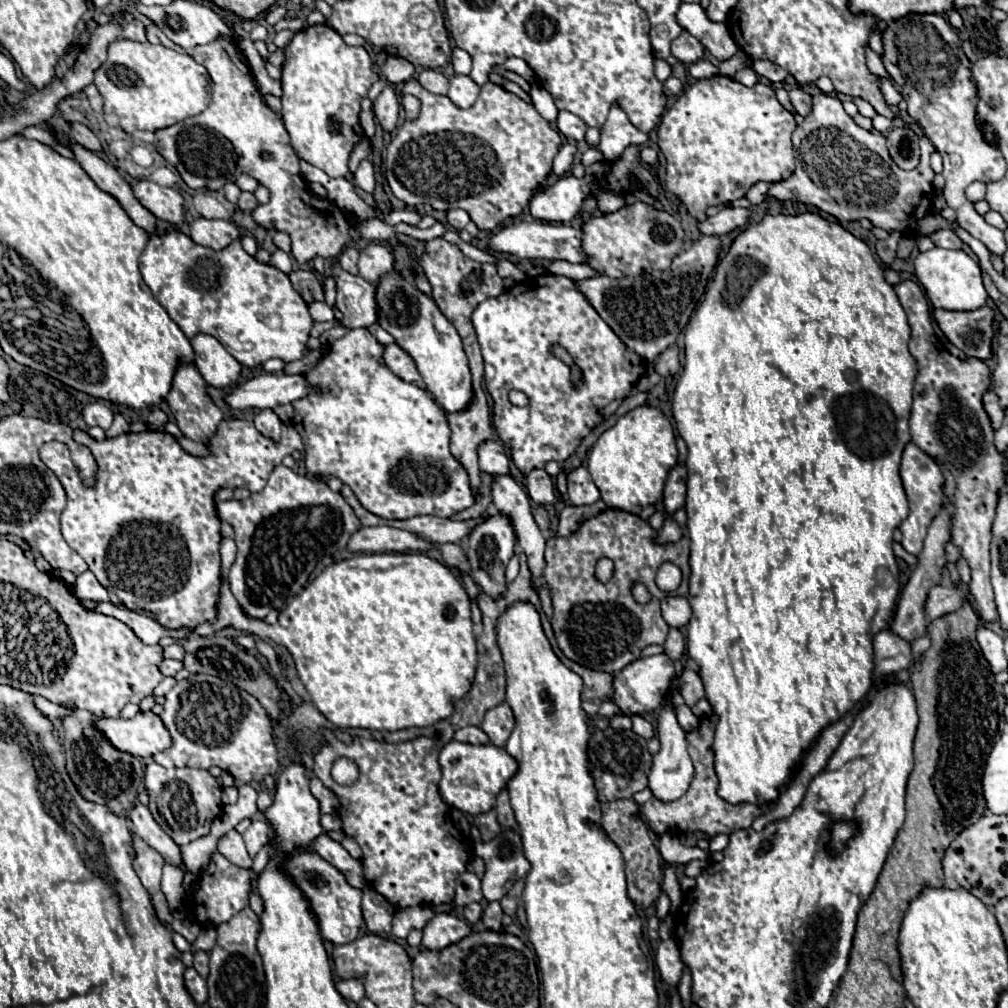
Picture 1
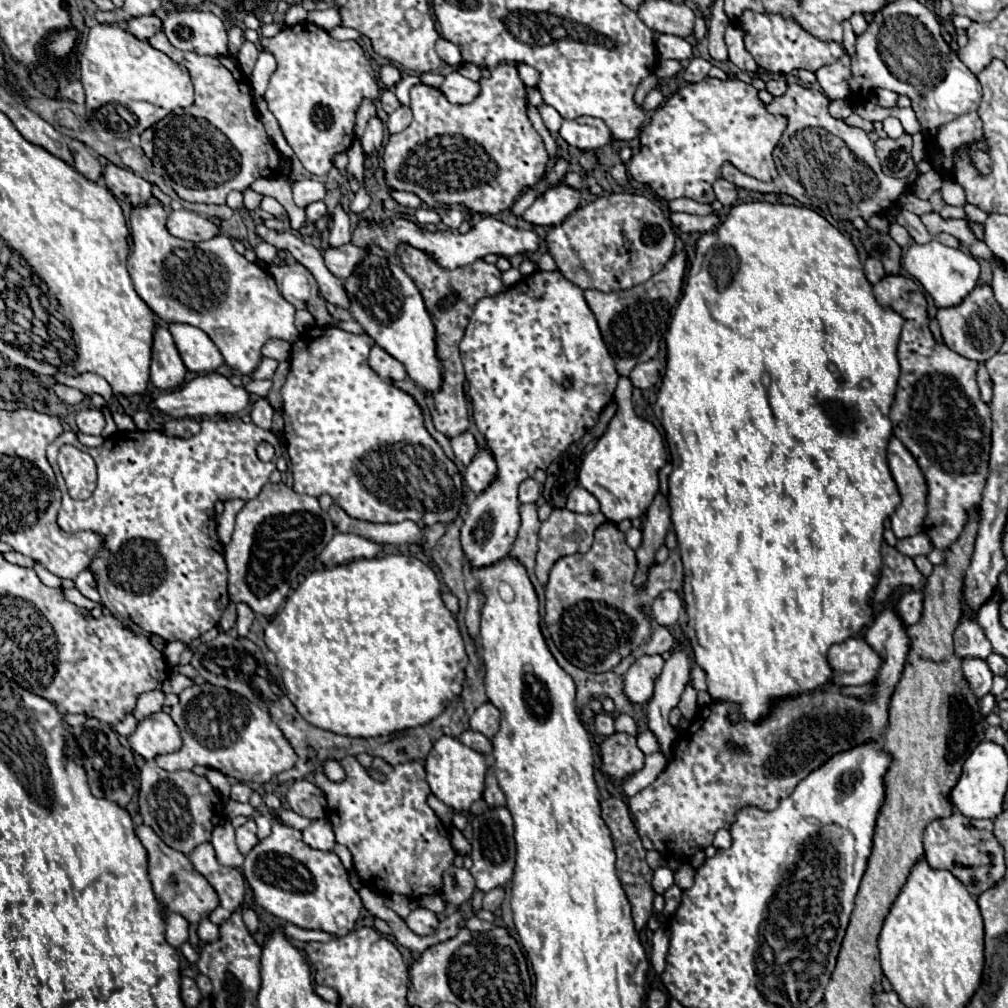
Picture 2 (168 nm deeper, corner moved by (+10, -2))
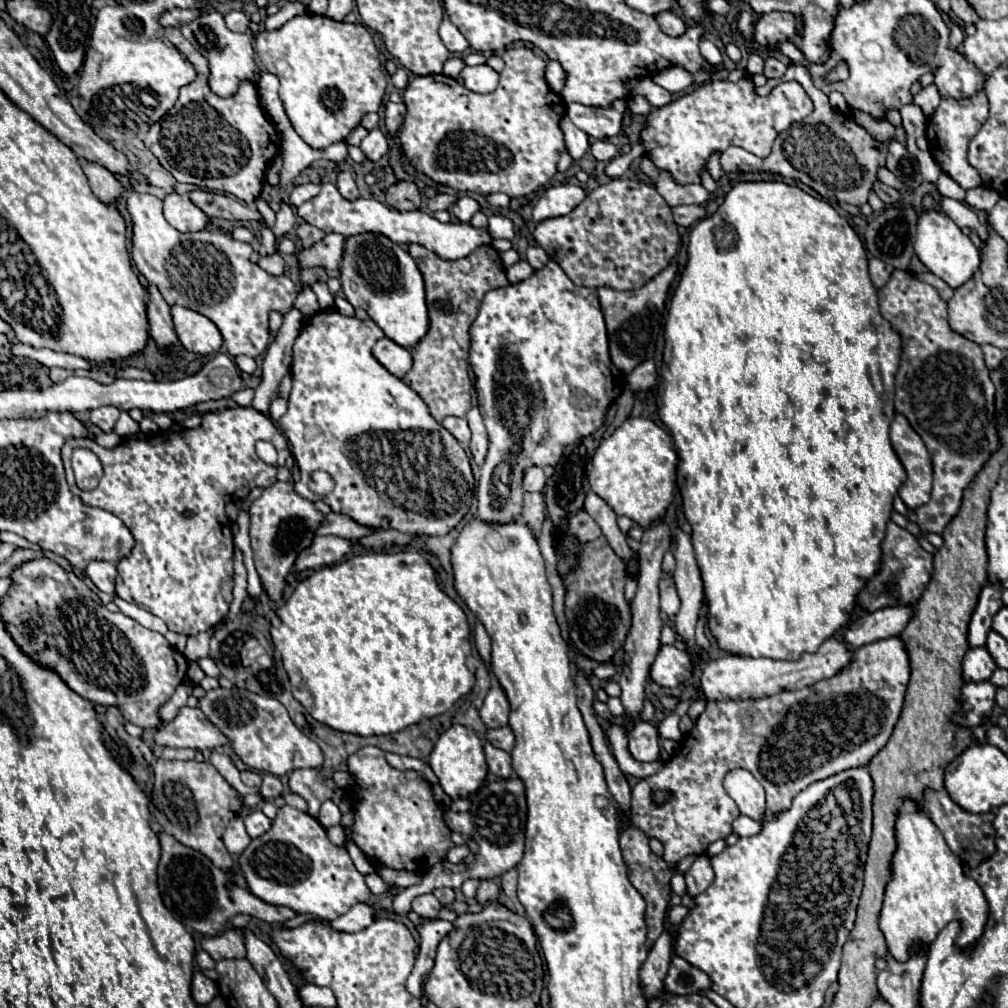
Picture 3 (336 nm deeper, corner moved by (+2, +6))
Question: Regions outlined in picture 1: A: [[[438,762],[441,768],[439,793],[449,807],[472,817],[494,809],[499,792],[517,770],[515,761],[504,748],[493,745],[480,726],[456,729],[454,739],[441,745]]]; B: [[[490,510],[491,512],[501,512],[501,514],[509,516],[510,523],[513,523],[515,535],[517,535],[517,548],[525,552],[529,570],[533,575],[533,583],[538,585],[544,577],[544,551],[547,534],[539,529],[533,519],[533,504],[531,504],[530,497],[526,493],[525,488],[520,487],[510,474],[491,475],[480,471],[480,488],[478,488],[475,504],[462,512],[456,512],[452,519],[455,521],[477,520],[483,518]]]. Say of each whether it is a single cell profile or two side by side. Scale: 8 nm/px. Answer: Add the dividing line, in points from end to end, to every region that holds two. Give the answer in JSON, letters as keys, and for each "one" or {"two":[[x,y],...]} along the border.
{"A":{"two":[[454,739],[474,744],[491,743]]},"B":{"two":[[492,475],[489,487],[491,509]]}}

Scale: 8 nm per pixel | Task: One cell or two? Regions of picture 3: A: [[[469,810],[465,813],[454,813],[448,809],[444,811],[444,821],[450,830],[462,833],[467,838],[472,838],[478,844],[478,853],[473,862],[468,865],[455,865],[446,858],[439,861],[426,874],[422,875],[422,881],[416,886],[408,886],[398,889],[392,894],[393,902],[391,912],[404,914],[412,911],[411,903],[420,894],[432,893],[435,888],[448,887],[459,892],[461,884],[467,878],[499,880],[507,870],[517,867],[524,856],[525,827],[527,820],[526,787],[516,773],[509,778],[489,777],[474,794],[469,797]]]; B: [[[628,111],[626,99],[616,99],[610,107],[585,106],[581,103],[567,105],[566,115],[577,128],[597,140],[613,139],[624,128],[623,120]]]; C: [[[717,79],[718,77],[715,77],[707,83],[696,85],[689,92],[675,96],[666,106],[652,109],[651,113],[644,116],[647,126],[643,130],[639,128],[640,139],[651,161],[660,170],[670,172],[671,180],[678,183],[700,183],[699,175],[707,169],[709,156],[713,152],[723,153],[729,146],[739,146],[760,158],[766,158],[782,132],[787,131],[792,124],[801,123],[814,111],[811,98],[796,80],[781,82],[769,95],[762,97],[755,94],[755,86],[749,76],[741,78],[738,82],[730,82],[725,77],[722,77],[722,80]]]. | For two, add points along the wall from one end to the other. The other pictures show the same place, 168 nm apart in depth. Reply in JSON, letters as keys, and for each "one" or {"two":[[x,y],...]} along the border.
{"A":"one","B":"one","C":"one"}

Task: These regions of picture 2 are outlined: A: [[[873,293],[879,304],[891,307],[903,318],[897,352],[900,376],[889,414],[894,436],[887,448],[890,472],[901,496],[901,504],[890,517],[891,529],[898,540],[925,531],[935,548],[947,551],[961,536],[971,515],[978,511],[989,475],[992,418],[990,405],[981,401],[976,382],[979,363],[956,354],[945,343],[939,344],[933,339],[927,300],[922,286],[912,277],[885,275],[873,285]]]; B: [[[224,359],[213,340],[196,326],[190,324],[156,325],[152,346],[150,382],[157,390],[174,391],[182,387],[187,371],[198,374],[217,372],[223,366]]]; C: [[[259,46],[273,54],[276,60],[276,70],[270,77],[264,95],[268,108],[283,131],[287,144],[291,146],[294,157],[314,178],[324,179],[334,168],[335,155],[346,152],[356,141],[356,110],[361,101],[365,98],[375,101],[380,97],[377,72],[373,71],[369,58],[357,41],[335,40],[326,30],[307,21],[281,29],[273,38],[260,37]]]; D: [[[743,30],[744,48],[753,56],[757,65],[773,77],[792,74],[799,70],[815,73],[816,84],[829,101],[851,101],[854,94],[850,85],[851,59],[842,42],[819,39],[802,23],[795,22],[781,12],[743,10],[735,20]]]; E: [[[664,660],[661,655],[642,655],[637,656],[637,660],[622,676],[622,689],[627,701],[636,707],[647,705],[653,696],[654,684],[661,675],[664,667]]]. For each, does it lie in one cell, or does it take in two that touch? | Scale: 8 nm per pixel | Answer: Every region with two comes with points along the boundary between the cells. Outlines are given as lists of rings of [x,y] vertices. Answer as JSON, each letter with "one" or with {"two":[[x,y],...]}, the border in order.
{"A":{"two":[[894,437],[911,454],[926,482],[927,515],[922,530]]},"B":{"two":[[168,328],[180,359],[188,370]]},"C":"one","D":{"two":[[845,52],[837,61],[822,65],[814,72]]},"E":"one"}

